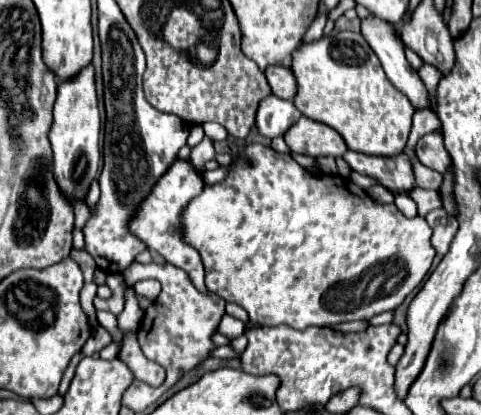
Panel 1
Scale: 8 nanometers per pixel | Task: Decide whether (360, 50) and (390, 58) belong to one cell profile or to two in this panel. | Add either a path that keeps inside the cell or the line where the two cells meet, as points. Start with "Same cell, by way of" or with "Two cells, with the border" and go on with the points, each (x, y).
Two cells, with the border (360, 31), (368, 45), (372, 48), (372, 51), (376, 54), (376, 57), (380, 60), (390, 83), (408, 97), (415, 112)

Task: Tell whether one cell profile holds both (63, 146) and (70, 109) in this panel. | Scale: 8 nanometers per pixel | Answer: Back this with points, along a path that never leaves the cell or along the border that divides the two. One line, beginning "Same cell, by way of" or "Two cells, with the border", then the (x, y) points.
Same cell, by way of (71, 128)

